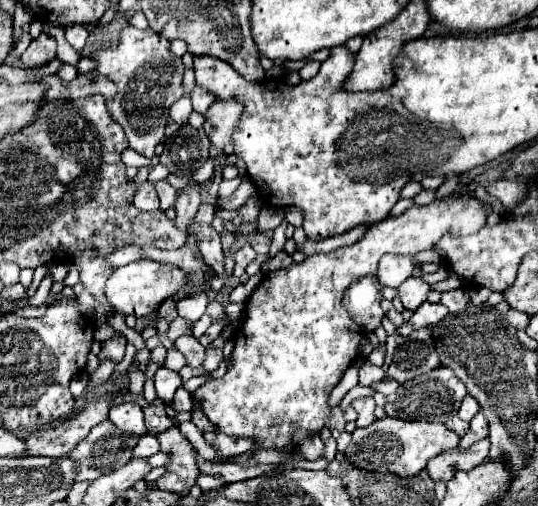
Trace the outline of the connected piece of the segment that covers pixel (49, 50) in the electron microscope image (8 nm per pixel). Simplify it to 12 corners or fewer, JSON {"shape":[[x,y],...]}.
{"shape":[[48,33],[32,39],[22,53],[24,67],[36,69],[56,57],[56,39]]}

